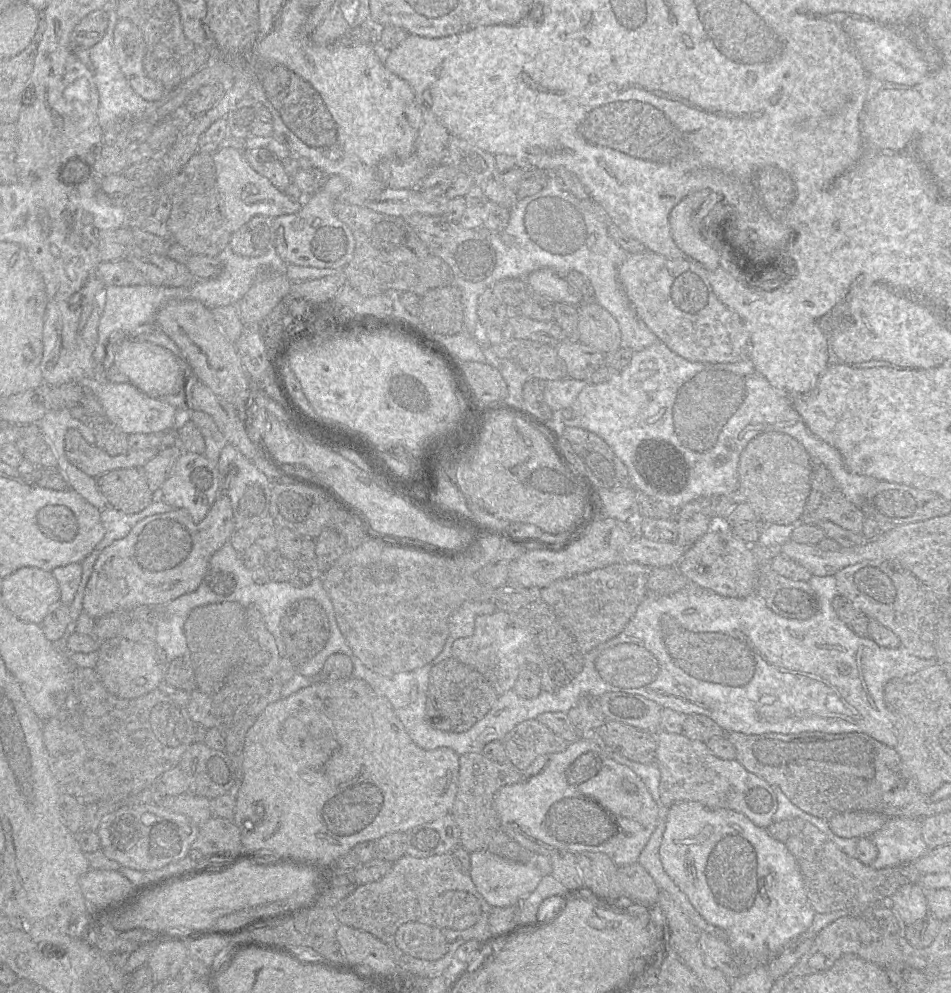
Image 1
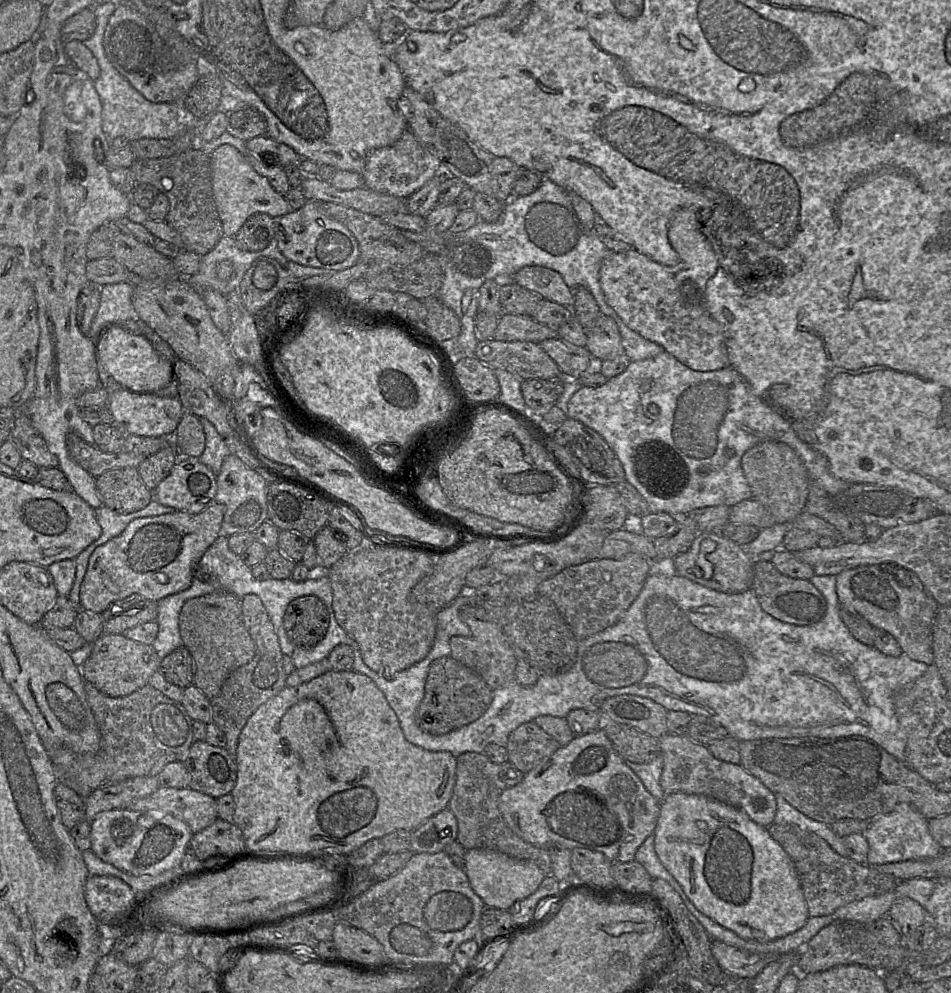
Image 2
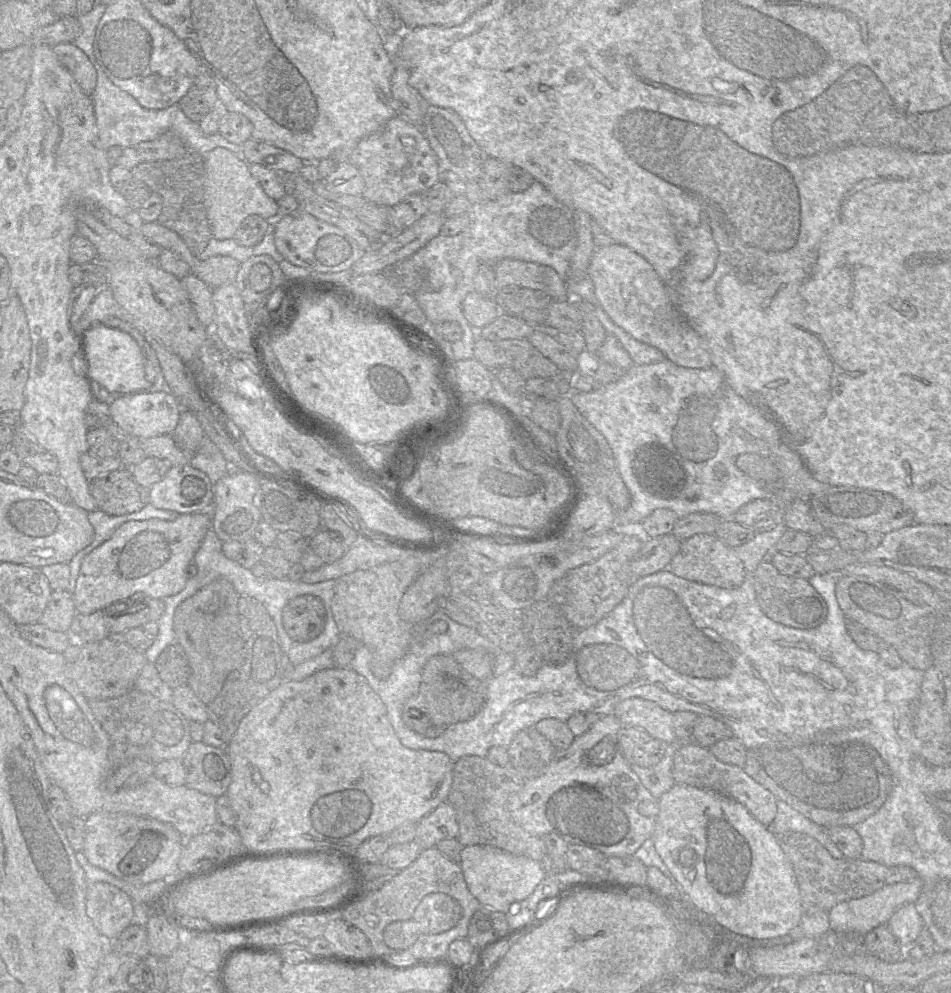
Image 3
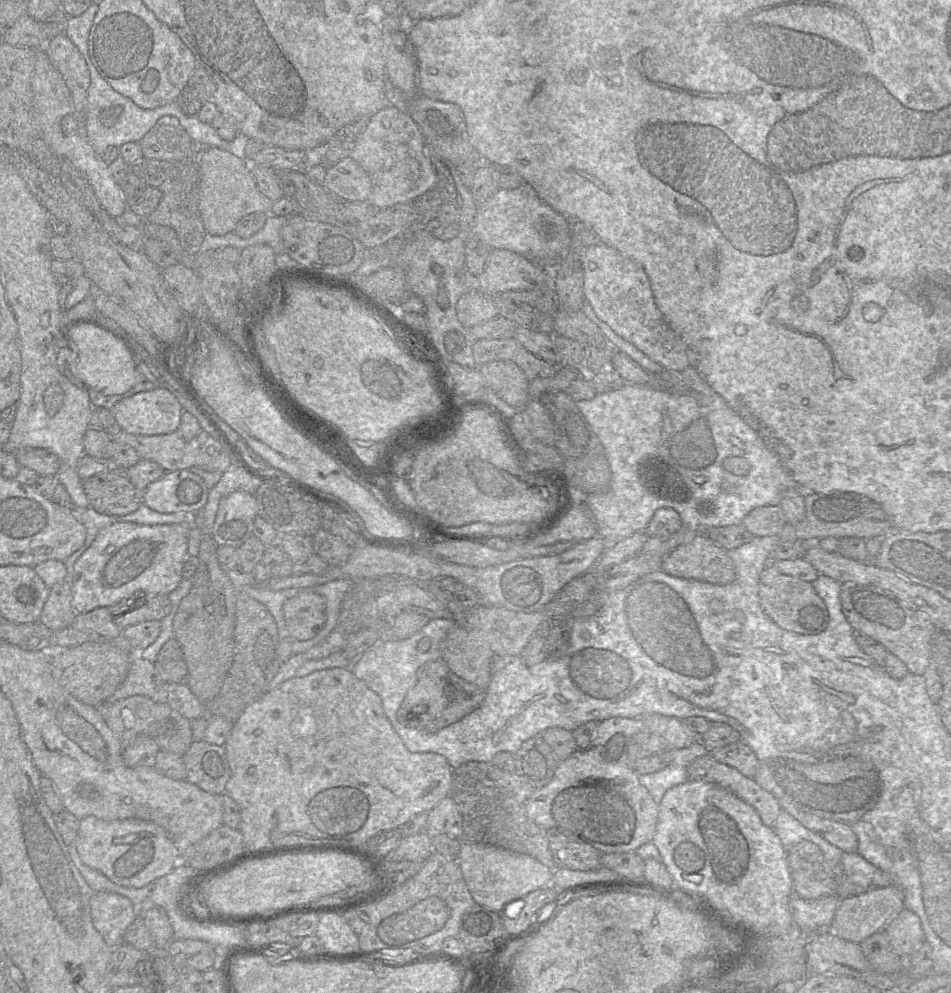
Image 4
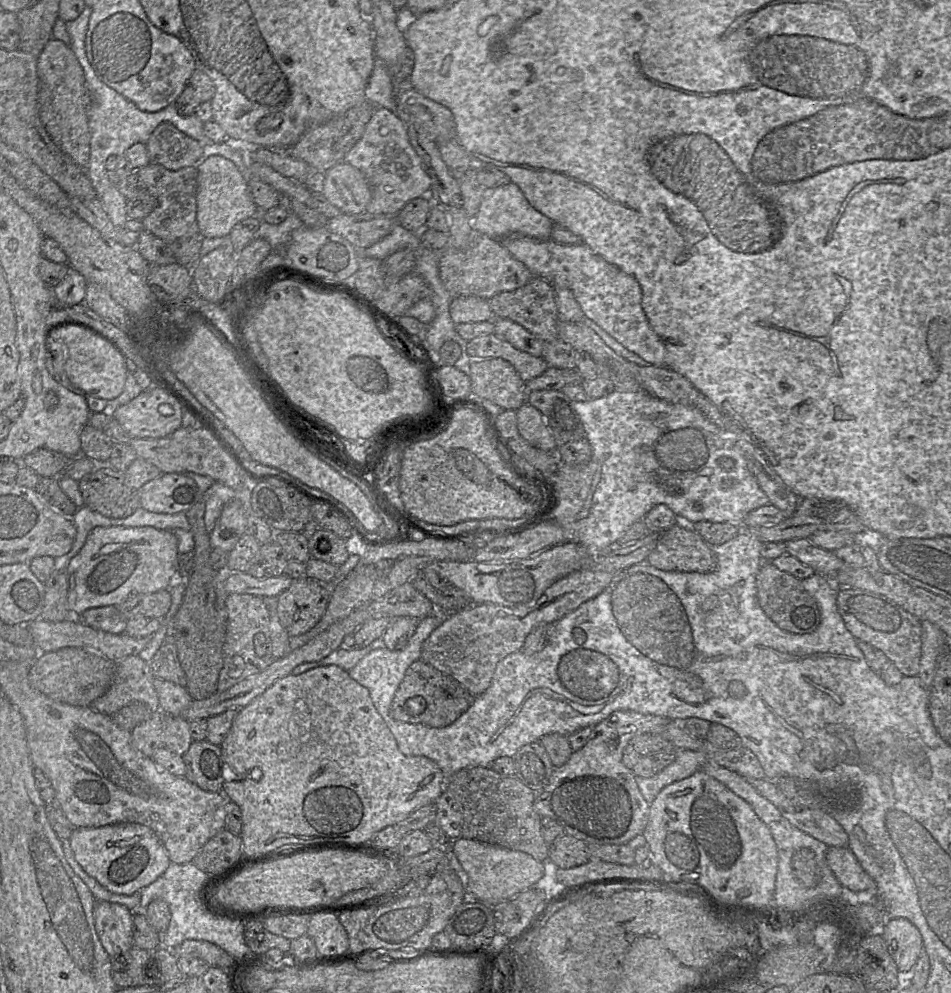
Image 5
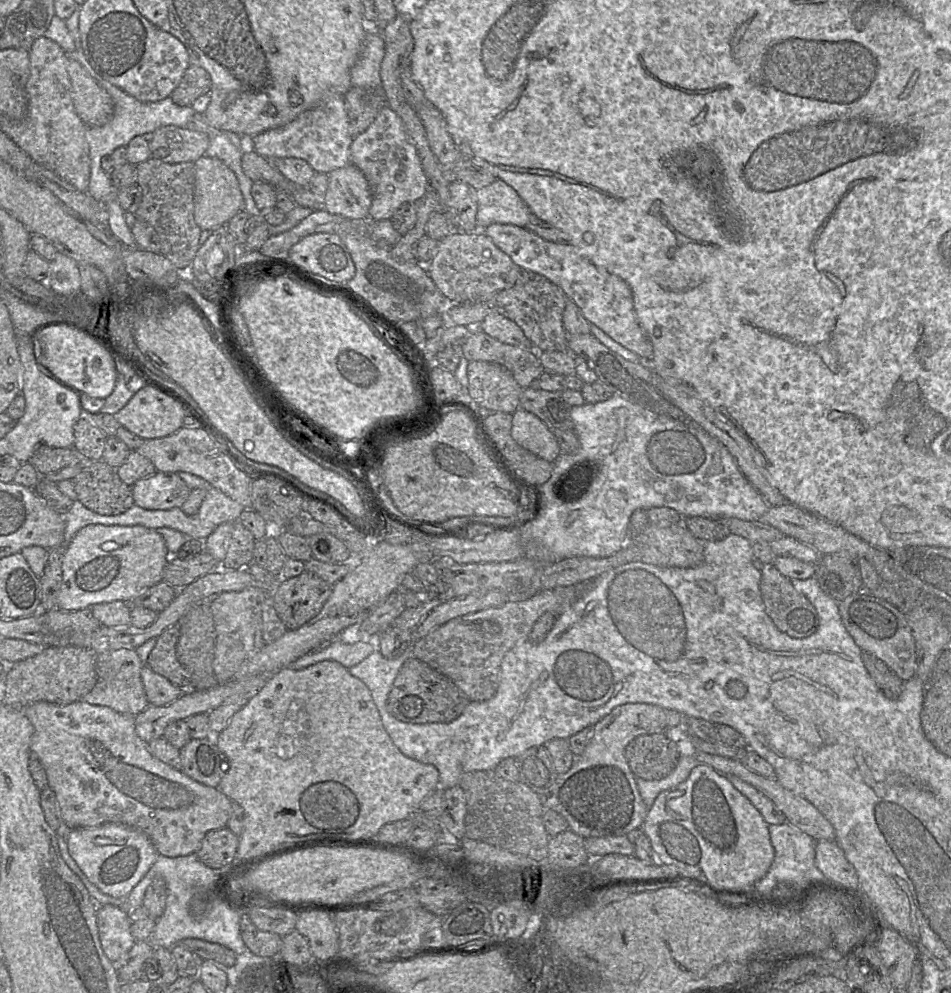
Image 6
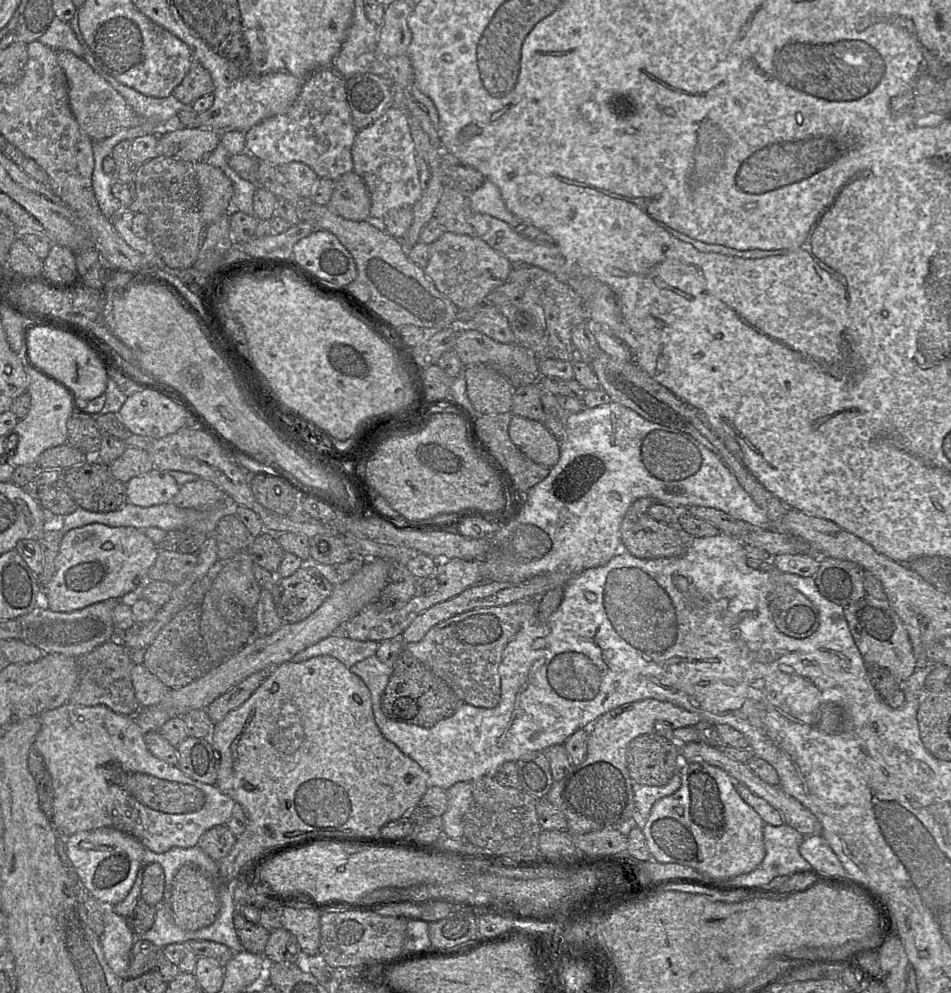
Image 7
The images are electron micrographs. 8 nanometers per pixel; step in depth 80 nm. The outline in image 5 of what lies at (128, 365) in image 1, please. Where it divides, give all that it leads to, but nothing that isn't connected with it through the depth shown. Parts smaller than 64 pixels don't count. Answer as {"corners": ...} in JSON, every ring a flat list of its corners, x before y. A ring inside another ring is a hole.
{"corners":[[74,325,60,327,54,335,57,342,65,344,65,373,72,385,84,392,84,396,111,400,123,392,127,379,126,358,104,335]]}

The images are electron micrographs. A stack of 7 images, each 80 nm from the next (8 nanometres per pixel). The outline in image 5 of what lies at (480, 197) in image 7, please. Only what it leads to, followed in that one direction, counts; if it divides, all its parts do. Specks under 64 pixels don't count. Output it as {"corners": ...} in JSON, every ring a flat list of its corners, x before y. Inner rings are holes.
{"corners":[[514,183,486,188,478,213,472,222,474,232,498,241,511,234,522,234,541,241,549,240,553,226,554,223,548,217,530,205,521,189]]}

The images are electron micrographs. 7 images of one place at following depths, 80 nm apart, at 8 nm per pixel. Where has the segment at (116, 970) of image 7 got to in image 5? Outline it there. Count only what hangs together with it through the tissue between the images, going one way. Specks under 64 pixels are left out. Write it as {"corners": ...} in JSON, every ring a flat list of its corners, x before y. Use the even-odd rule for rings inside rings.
{"corners":[[96,901,94,927,111,959,133,947,132,923,133,912,127,907,113,902]]}

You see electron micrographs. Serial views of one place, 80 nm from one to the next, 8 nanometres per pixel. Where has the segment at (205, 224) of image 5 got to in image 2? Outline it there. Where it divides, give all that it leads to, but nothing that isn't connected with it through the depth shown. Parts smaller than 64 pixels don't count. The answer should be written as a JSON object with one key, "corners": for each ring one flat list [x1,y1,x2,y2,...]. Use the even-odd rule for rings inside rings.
{"corners":[[219,146,211,153,210,160,213,198,222,224,223,236,235,236,253,214,263,213,277,218,293,211,284,196,278,194,266,178,257,174,234,147]]}

